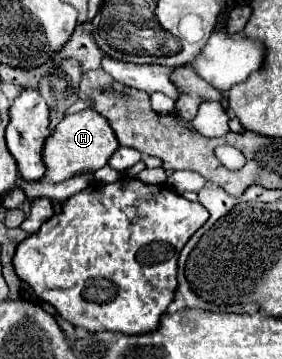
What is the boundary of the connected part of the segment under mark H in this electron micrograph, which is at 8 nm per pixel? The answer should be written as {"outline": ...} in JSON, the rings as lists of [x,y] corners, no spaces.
{"outline":[[[82,110],[78,114],[64,116],[64,120],[56,126],[56,130],[50,134],[48,142],[44,142],[42,148],[42,160],[46,166],[44,180],[58,184],[76,174],[96,172],[98,168],[106,166],[108,158],[116,152],[118,146],[120,144],[114,136],[114,130],[108,126],[106,118],[100,116],[96,110]]]}

